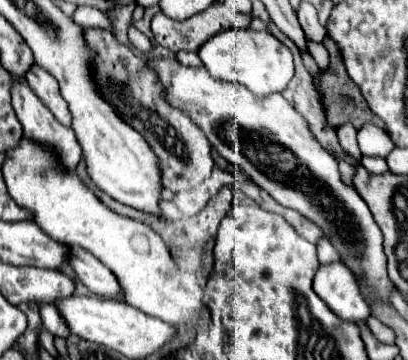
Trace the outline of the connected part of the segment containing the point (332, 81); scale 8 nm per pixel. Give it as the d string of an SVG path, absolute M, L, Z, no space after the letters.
M326 38L324 46L330 52L330 70L320 74L318 90L328 112L328 122L332 122L334 126L352 122L356 128L360 128L362 124L376 124L384 128L382 120L368 108L360 88L350 80L336 42L332 38Z

